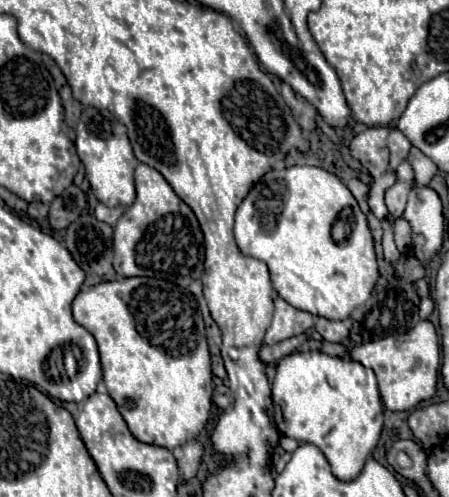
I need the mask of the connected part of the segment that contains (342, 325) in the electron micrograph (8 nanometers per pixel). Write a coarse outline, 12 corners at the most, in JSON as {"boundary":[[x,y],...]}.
{"boundary":[[316,319],[324,341],[338,343],[348,337],[350,321]]}

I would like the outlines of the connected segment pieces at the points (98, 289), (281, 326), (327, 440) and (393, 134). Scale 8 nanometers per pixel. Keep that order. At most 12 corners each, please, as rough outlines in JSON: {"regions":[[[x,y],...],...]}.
{"regions":[[[102,281],[72,313],[130,433],[196,439],[214,387],[192,293]],[[274,301],[264,343],[274,345],[314,327],[310,313]],[[320,351],[280,359],[282,435],[340,481],[377,446],[374,372]],[[398,129],[388,135],[390,169],[408,157],[410,141]]]}

